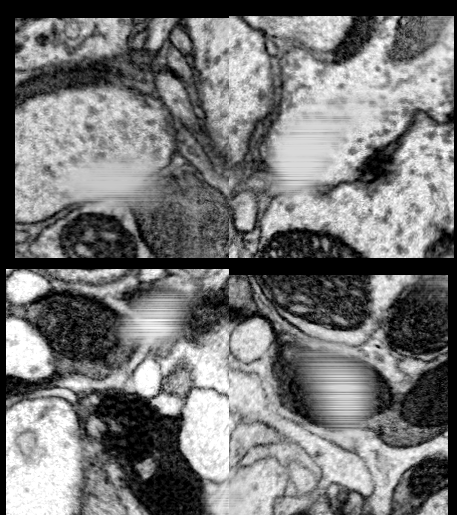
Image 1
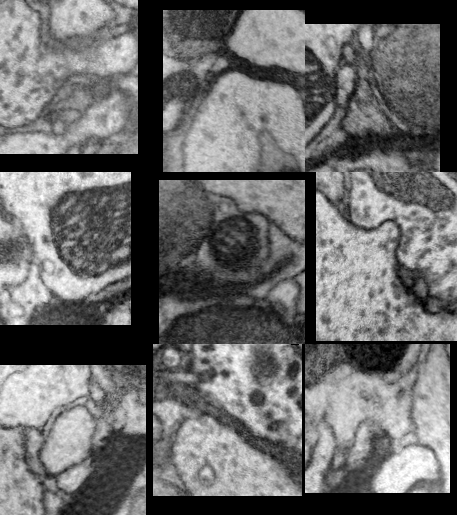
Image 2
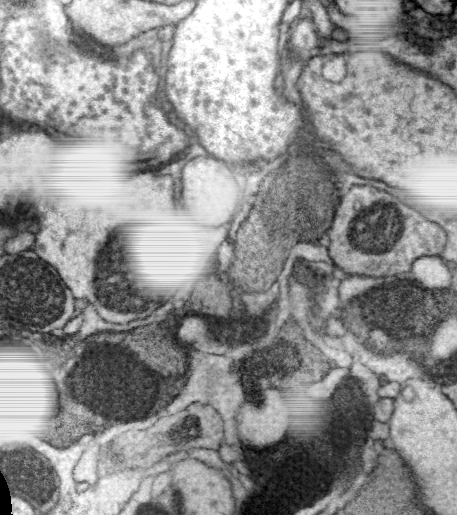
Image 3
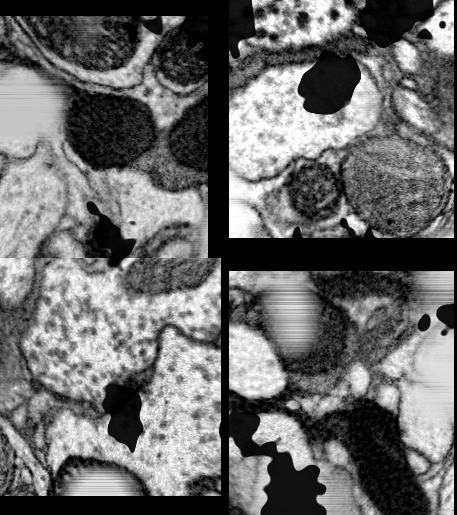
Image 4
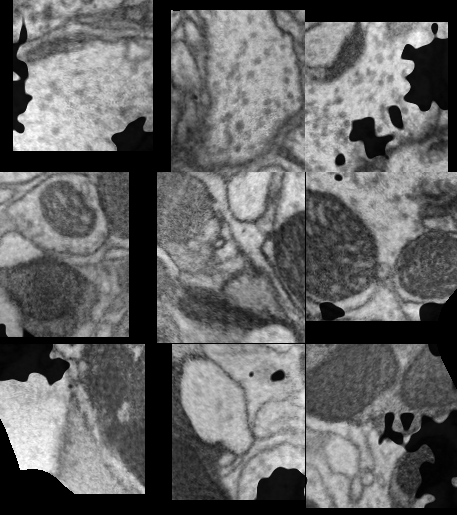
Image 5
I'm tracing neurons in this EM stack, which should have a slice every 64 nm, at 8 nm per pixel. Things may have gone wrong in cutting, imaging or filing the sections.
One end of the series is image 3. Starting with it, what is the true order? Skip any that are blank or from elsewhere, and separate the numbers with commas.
3, 5, 1, 4, 2

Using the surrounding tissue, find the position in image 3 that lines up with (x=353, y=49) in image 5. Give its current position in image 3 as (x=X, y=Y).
(x=81, y=27)

